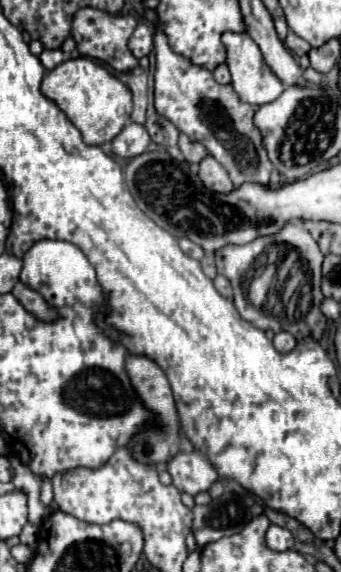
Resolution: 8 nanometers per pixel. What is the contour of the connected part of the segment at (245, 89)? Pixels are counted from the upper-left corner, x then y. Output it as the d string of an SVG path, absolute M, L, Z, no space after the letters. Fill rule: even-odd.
M224 33L222 37L226 49L228 49L228 59L226 65L232 73L232 87L238 93L238 97L250 105L266 105L272 103L280 97L280 93L286 89L280 79L268 69L268 65L264 63L264 57L258 49L258 45L252 41L252 37L248 37L248 33Z

